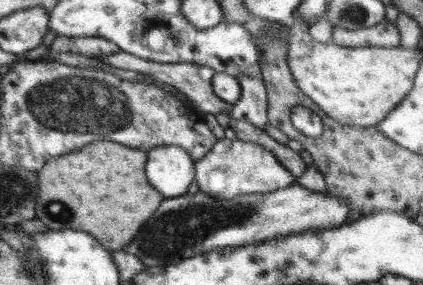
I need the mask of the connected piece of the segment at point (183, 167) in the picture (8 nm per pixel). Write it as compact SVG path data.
M177 145L159 146L146 152L146 156L147 181L163 197L177 197L188 191L195 177L195 160L186 149Z

